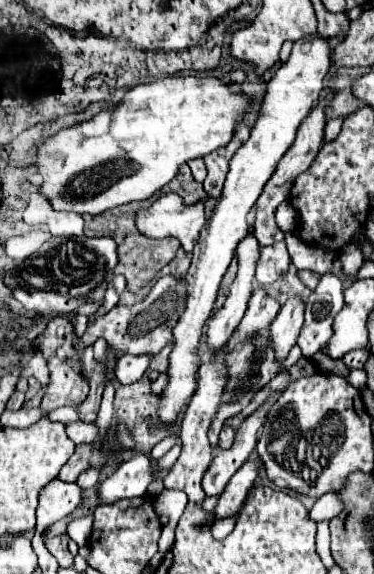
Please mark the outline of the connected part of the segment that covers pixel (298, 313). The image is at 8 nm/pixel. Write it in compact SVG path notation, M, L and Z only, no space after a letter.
M290 298L282 304L278 316L270 324L270 338L274 340L274 348L278 348L278 360L290 352L290 348L296 344L298 332L304 324L304 300L302 298Z

